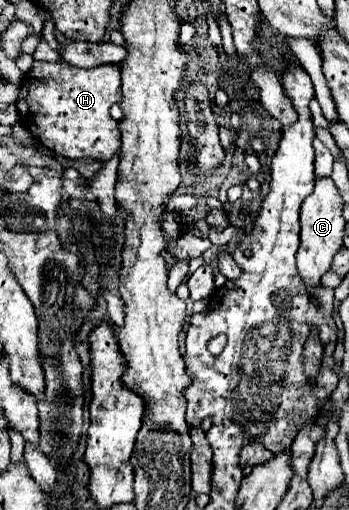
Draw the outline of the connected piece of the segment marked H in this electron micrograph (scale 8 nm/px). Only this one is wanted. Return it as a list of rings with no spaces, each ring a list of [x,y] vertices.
[[[34,61],[32,69],[22,77],[16,107],[20,113],[22,127],[26,127],[34,135],[34,139],[38,139],[54,155],[62,155],[66,159],[92,157],[106,163],[120,151],[118,121],[110,117],[110,107],[118,99],[118,65],[78,69],[68,65],[66,61]]]

